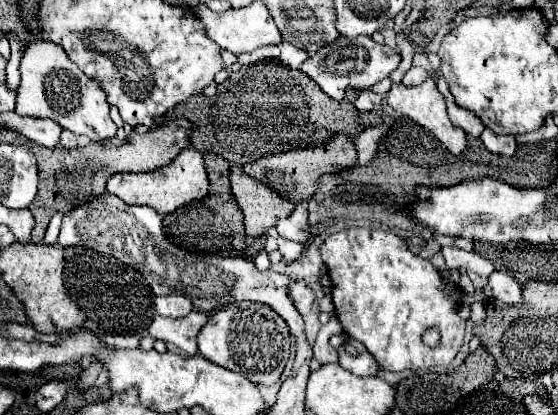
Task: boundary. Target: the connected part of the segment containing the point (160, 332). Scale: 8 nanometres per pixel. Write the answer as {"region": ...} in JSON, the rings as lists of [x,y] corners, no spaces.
{"region":[[[193,310],[189,316],[183,318],[163,318],[155,316],[155,320],[149,326],[149,334],[163,342],[173,342],[189,356],[197,354],[197,334],[199,328],[203,328],[209,320],[209,312]]]}

